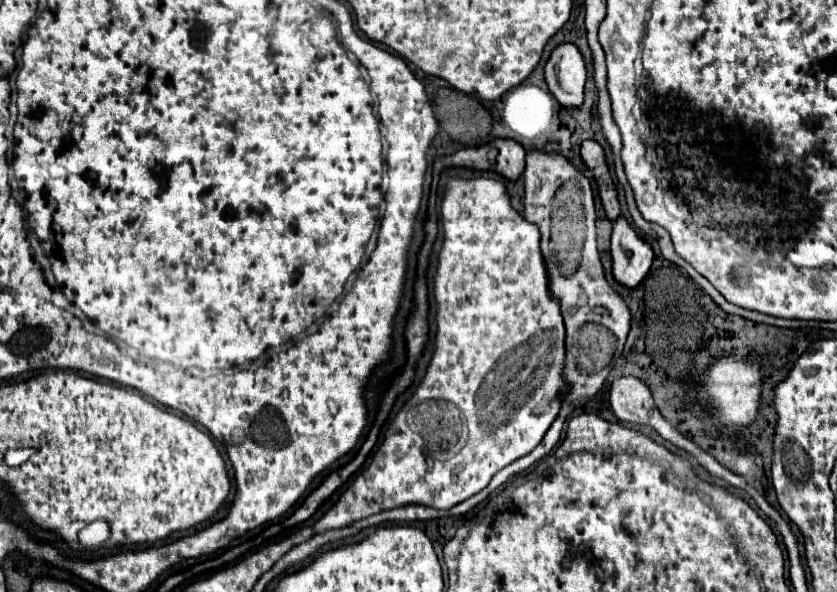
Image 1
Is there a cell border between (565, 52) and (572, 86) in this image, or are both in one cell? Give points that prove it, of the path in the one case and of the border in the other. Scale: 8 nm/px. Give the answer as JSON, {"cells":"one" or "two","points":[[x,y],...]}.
{"cells":"one","points":[[566,69]]}

